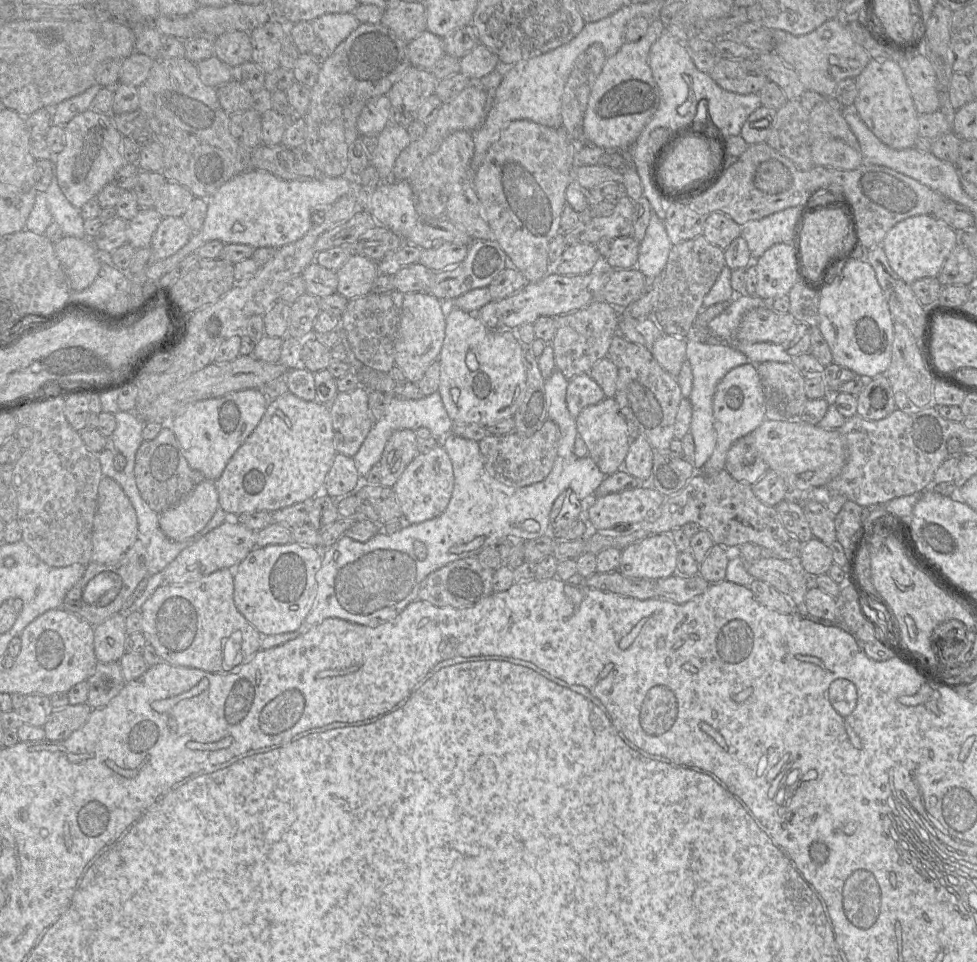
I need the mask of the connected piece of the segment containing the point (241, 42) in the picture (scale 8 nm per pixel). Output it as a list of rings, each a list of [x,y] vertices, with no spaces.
[[[229,32],[215,37],[214,53],[214,56],[231,67],[251,61],[252,43],[249,32]]]

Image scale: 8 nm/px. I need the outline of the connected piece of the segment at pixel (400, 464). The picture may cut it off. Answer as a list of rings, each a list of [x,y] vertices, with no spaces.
[[[400,429],[386,442],[381,459],[380,485],[393,487],[407,465],[418,454],[415,430]]]

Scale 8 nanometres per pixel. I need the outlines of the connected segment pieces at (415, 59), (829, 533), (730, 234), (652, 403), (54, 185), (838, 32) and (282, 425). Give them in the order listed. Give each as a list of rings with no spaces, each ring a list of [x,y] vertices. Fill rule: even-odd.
[[[428,30],[409,41],[406,56],[411,67],[430,69],[445,55],[443,39]]]
[[[807,499],[801,503],[810,525],[813,537],[826,545],[837,541],[835,516],[827,507],[816,499]]]
[[[712,212],[706,216],[703,235],[714,245],[725,250],[741,235],[741,225],[724,212]]]
[[[616,334],[605,358],[618,368],[616,392],[613,397],[626,421],[633,422],[640,435],[656,450],[669,450],[674,439],[675,420],[679,404],[683,398],[677,377],[668,373],[643,345],[630,342]]]
[[[53,163],[53,178],[46,191],[46,198],[53,221],[59,224],[64,236],[86,239],[84,222],[80,209],[74,207],[61,191],[57,176],[56,165]]]
[[[838,17],[805,35],[796,36],[784,30],[773,30],[773,37],[774,52],[796,71],[806,90],[815,91],[824,97],[833,97],[840,81],[855,79],[871,60],[868,52],[853,38],[844,19]]]
[[[291,392],[269,400],[260,422],[215,481],[219,505],[228,514],[228,518],[254,511],[277,511],[322,492],[326,476],[337,454],[328,405],[315,400],[306,401]]]

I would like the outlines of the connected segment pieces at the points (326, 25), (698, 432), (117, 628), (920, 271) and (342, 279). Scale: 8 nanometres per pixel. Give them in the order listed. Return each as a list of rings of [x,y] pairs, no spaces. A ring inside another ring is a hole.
[[[352,12],[326,13],[310,23],[317,38],[331,53],[360,25]]]
[[[694,340],[687,341],[686,360],[691,364],[693,374],[692,391],[688,398],[692,406],[690,433],[695,444],[693,466],[699,471],[712,455],[716,445],[713,398],[717,385],[731,369],[748,363],[749,360],[734,345]]]
[[[118,613],[94,626],[94,652],[98,662],[118,662],[125,652],[126,613]]]
[[[931,214],[908,217],[895,224],[885,235],[881,245],[893,271],[907,284],[926,277],[937,277],[949,254],[959,242],[959,232]]]
[[[352,254],[336,273],[337,293],[348,300],[370,293],[374,281],[380,275],[377,261],[358,254]]]

